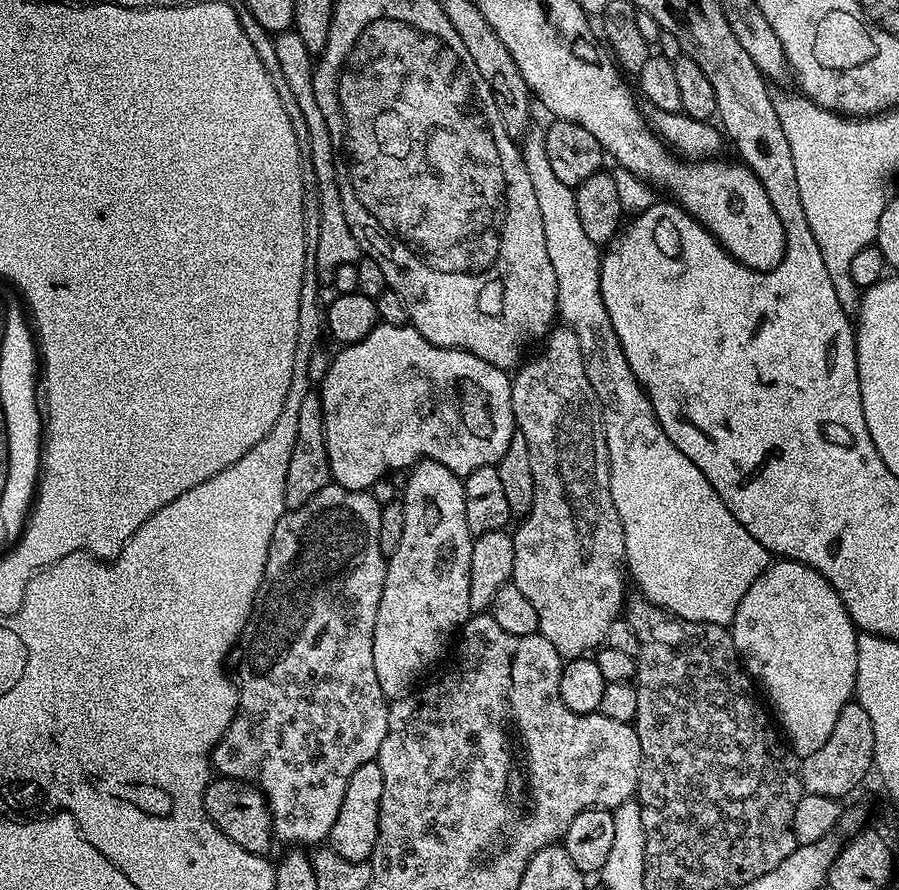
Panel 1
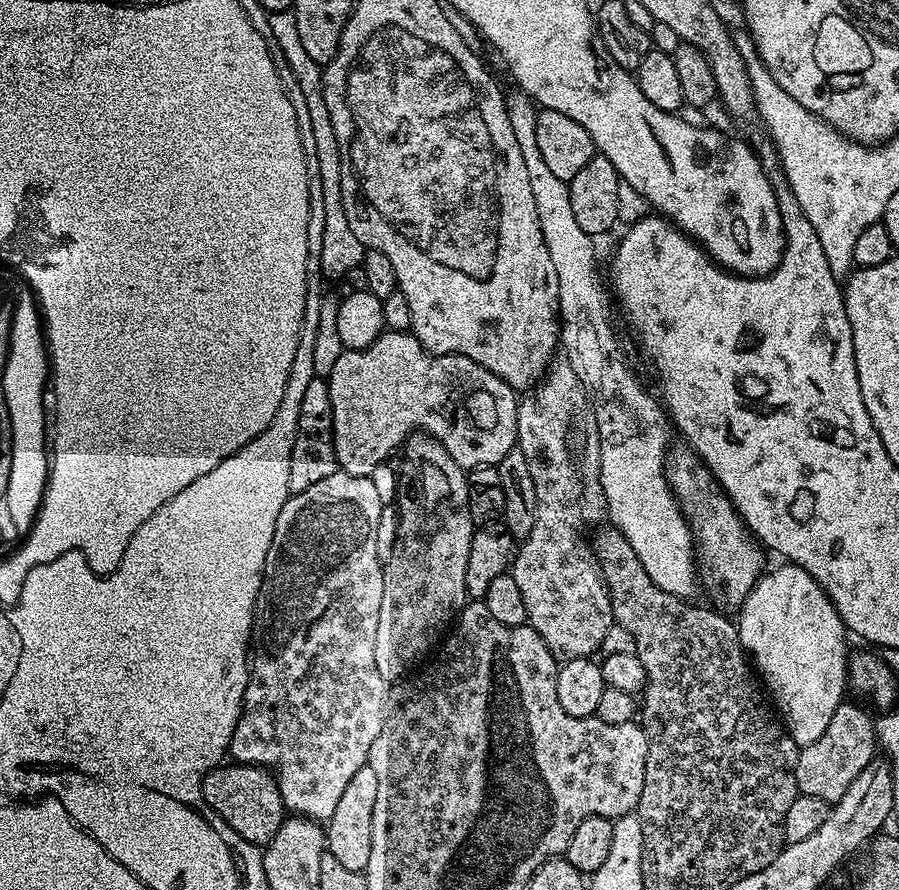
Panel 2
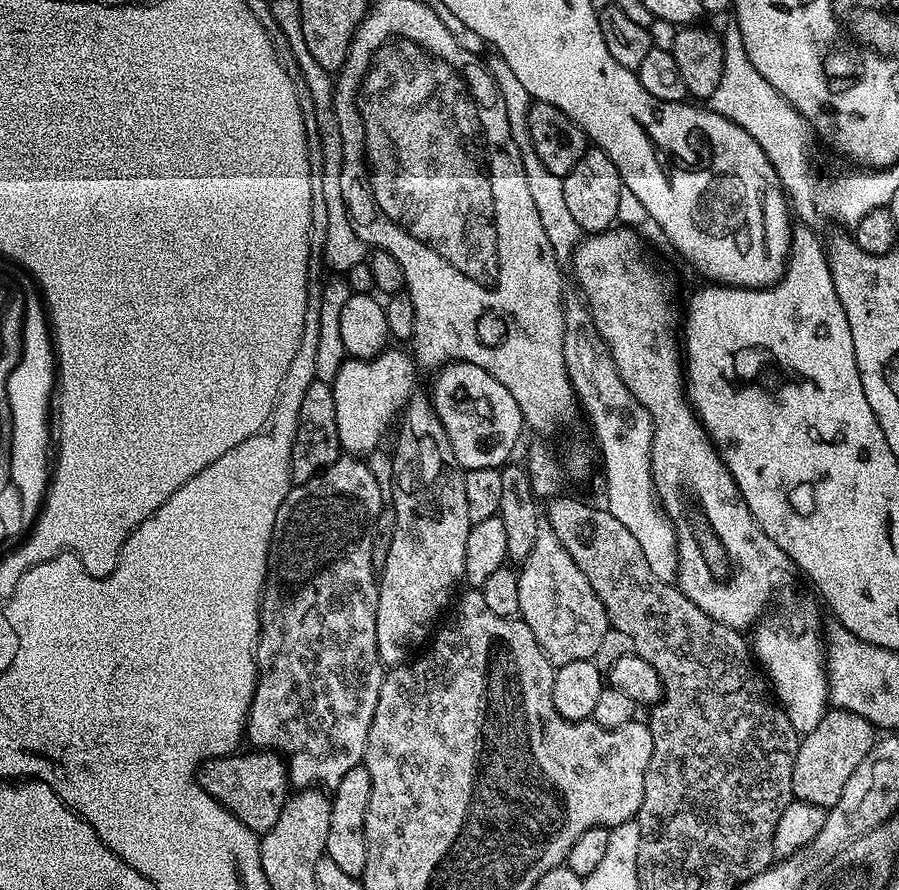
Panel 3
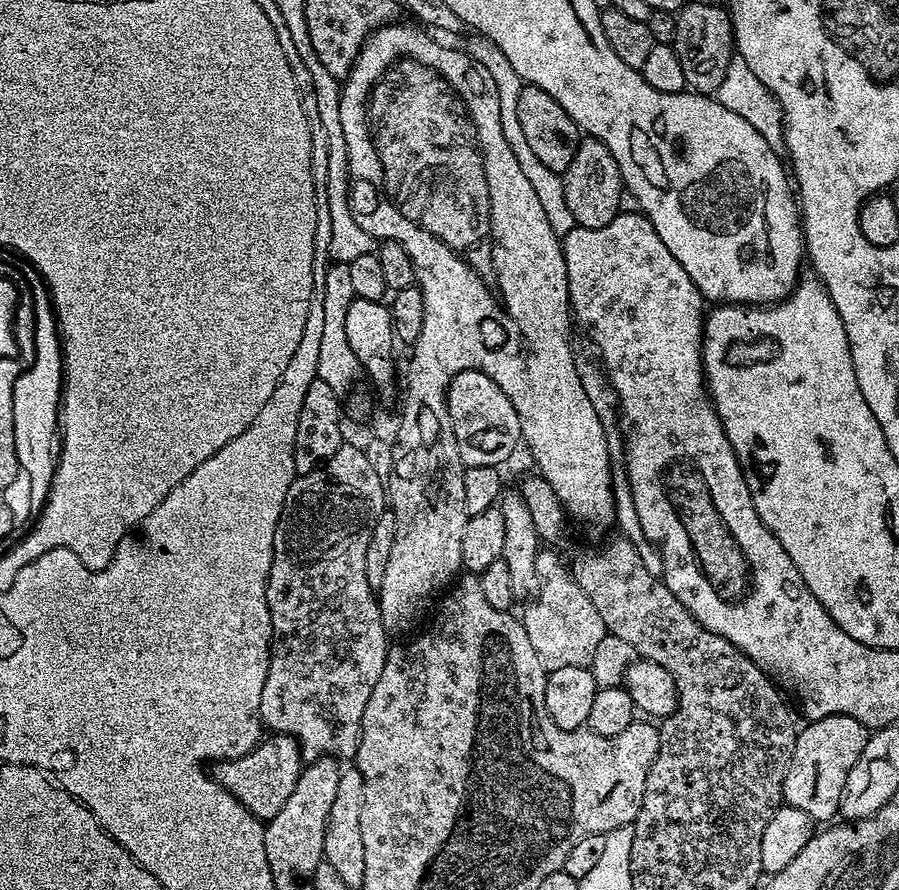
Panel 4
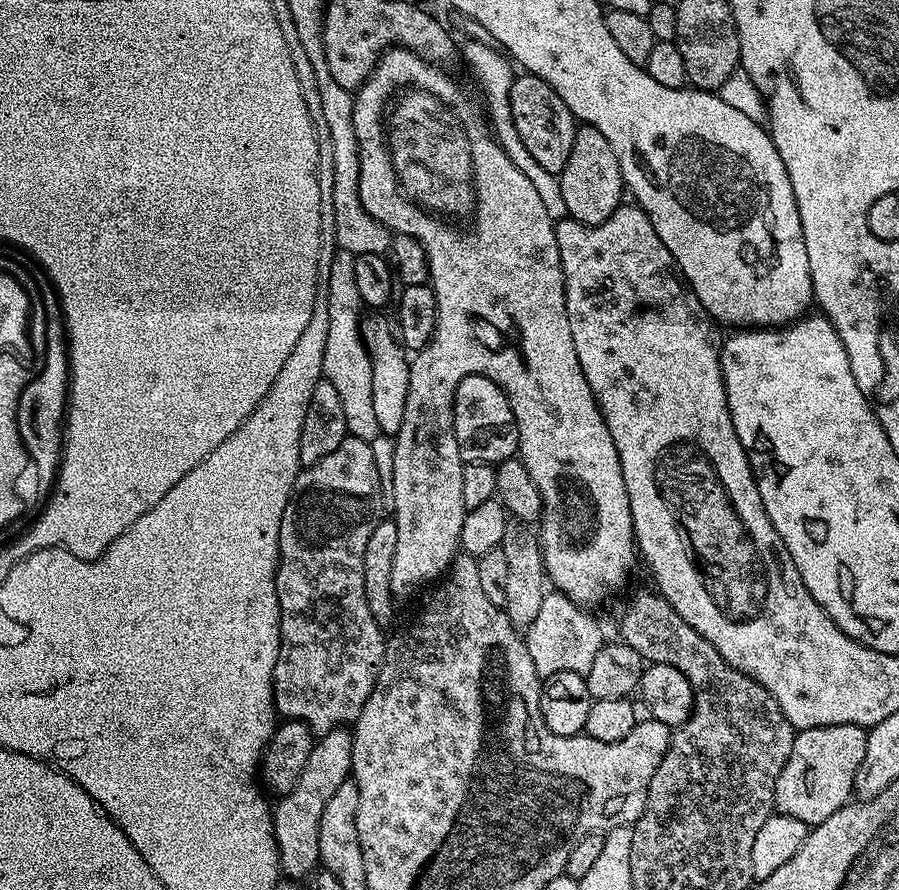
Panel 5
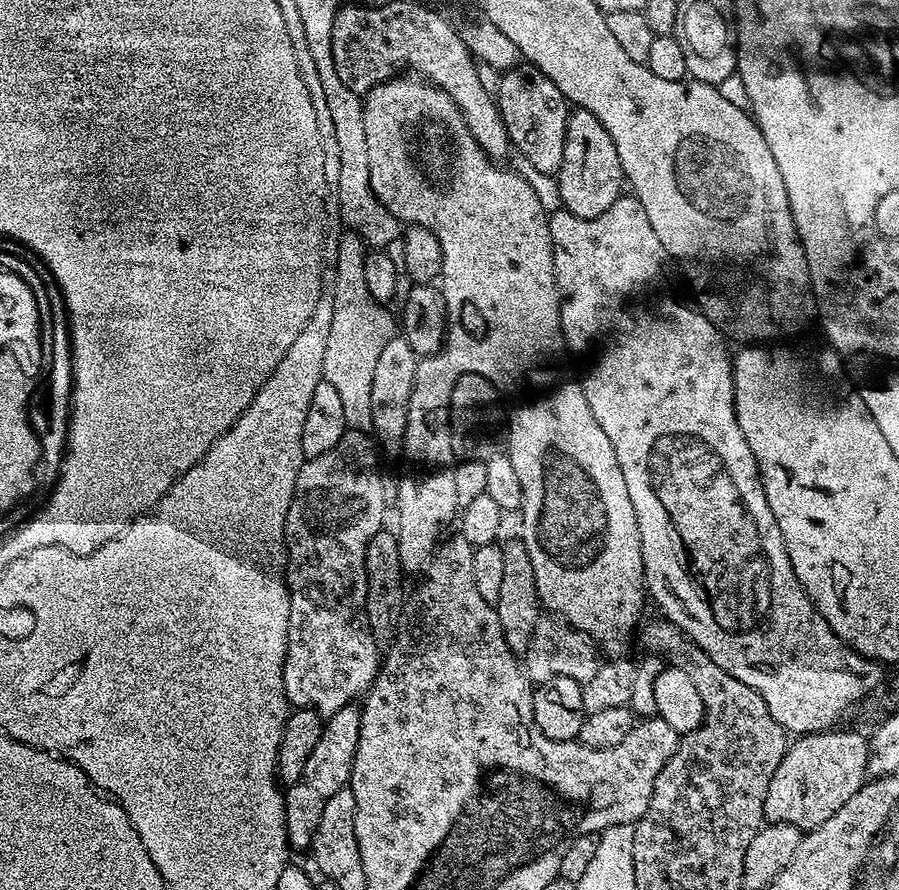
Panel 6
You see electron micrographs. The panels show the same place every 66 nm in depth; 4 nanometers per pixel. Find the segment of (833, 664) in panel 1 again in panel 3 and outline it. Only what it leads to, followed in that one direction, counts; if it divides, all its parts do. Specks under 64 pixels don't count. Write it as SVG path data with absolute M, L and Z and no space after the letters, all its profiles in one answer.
M792 604L788 612L778 616L765 615L750 636L751 651L766 673L775 699L789 719L787 727L797 734L814 730L830 707L825 643L821 631L816 631L820 624L815 616L812 605Z

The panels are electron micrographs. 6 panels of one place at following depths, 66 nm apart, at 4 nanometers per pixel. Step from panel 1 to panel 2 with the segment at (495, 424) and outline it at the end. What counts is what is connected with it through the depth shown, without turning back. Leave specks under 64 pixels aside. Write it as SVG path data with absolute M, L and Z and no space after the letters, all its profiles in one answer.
M381 332L379 338L370 346L365 348L350 348L343 352L338 358L338 362L334 362L334 370L330 370L328 375L328 389L330 390L330 410L334 410L334 454L339 471L350 474L351 476L372 476L375 468L391 454L392 451L399 449L402 444L402 435L400 436L400 412L404 415L406 423L412 427L412 430L419 430L421 433L433 436L436 441L446 450L446 454L450 454L450 458L454 458L454 462L458 462L458 466L465 470L474 468L487 468L499 464L502 458L506 458L506 454L510 449L517 447L516 442L516 405L518 396L514 389L509 386L502 378L498 378L490 370L486 370L486 366L482 366L478 362L474 362L465 356L449 354L446 356L434 356L431 352L425 352L423 348L413 347L413 352L408 352L404 356L404 361L400 364L400 343L406 339L403 332Z

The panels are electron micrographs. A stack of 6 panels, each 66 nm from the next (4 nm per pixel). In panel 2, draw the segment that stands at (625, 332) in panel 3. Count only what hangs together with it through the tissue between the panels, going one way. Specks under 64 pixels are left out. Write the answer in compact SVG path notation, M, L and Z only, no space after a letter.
M673 447L664 462L664 477L676 496L676 502L688 521L688 528L692 532L694 541L694 555L698 561L698 576L701 581L713 584L724 595L724 600L733 606L739 605L750 594L750 590L765 571L765 549L761 547L755 536L744 527L744 521L736 512L736 507L728 499L718 481L712 477L712 471L706 467L691 447Z

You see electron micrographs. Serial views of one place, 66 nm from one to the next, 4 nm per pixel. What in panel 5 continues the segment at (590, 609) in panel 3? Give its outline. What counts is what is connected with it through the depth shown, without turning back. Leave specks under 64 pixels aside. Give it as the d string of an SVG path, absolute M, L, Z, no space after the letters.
M559 590L549 591L542 598L542 610L538 610L538 618L534 618L532 625L526 629L530 658L534 662L534 670L541 678L563 672L584 676L594 663L594 654L598 654L598 650L606 643L599 622L579 606L573 597L565 596Z

